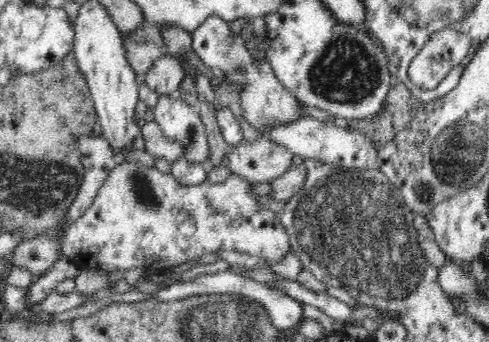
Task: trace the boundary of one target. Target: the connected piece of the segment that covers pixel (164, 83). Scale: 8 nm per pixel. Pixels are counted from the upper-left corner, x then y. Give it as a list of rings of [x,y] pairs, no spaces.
[[[167,53],[154,60],[152,68],[145,73],[145,83],[153,95],[173,95],[178,93],[184,76],[185,70],[179,59]]]

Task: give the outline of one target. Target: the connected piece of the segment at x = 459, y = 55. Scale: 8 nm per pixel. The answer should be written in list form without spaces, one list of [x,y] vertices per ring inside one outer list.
[[[443,29],[432,37],[409,66],[408,80],[422,89],[436,88],[464,60],[471,38],[455,29]]]

